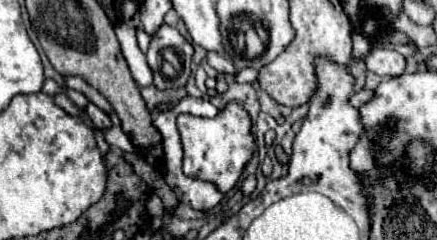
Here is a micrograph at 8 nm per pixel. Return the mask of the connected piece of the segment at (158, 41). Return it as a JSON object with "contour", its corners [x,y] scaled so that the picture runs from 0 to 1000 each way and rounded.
{"contour":[[[368,104],[346,163],[336,263],[359,371],[410,371],[437,313],[442,188],[387,104]]]}

